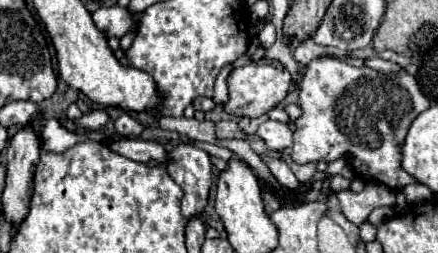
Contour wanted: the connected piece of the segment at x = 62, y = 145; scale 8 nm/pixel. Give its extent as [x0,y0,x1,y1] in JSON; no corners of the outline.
[39,118,113,154]

